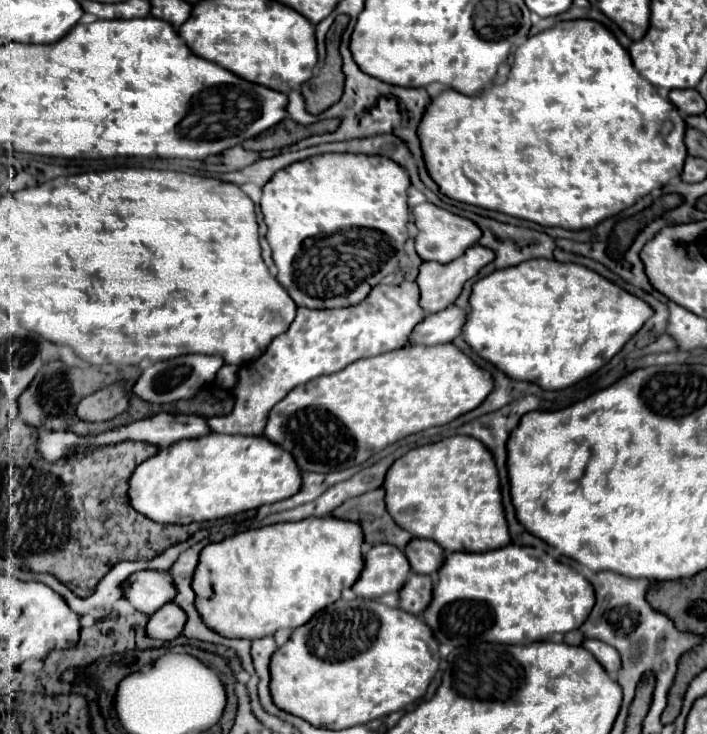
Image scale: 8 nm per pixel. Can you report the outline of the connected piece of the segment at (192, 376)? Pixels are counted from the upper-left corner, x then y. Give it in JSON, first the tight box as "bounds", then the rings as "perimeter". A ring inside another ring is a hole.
{"bounds":[132,355,224,405],"perimeter":[[[182,355],[182,357],[174,357],[170,361],[160,361],[142,371],[140,379],[132,387],[132,393],[136,397],[140,397],[142,401],[148,401],[154,405],[192,399],[194,395],[200,393],[200,389],[206,383],[216,381],[216,375],[222,369],[222,365],[224,365],[222,357],[210,357],[210,355]]]}

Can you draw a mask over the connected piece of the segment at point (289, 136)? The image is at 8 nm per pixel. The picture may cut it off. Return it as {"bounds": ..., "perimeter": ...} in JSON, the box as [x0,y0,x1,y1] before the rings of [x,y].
{"bounds":[242,119,338,151],"perimeter":[[[284,119],[278,125],[274,125],[272,129],[268,129],[266,133],[244,141],[242,147],[248,151],[268,151],[268,149],[282,149],[282,147],[290,147],[306,137],[318,135],[318,133],[330,133],[334,129],[338,129],[338,119],[328,119],[328,121],[318,121],[312,125],[298,125],[292,119]]]}

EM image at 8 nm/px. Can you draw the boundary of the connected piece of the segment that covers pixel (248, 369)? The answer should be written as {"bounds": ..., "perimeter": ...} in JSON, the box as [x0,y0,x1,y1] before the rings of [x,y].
{"bounds":[208,283,426,435],"perimeter":[[[402,283],[398,287],[376,285],[362,303],[350,307],[322,311],[298,307],[290,329],[276,337],[262,357],[240,367],[238,383],[234,387],[234,413],[208,419],[210,431],[226,435],[260,435],[270,409],[294,387],[320,375],[336,373],[352,361],[406,347],[408,335],[424,315],[426,313],[418,305],[416,283]]]}

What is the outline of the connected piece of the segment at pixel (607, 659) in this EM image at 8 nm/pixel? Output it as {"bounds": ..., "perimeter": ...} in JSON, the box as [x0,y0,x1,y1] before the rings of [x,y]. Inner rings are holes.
{"bounds":[582,639,620,679],"perimeter":[[[584,639],[582,647],[584,647],[586,651],[590,651],[590,653],[598,659],[598,663],[606,669],[606,673],[608,673],[610,677],[616,679],[616,673],[618,673],[618,669],[620,669],[620,655],[618,655],[618,651],[616,651],[614,647],[606,645],[606,643],[602,643],[602,641],[596,641],[596,639]]]}

